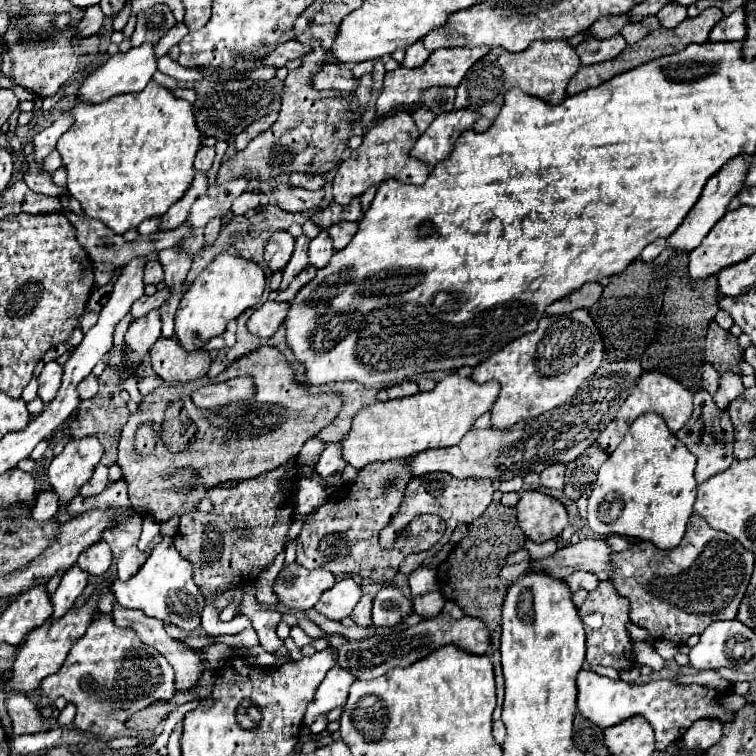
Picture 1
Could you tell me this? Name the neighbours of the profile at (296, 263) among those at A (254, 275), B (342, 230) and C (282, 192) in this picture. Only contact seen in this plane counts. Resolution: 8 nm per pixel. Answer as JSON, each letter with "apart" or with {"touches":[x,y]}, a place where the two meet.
{"A":"apart","B":"apart","C":"apart"}

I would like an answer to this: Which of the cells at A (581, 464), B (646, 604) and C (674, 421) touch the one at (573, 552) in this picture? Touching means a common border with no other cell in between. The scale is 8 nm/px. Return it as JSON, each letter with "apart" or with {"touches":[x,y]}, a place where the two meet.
{"A":"apart","B":{"touches":[610,565]},"C":"apart"}

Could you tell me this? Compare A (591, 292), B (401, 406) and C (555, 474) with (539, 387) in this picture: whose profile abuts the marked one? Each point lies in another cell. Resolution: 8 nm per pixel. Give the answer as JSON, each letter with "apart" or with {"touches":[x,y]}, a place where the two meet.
{"A":{"touches":[565,314]},"B":{"touches":[487,381]},"C":"apart"}

